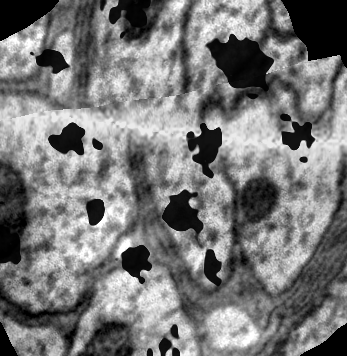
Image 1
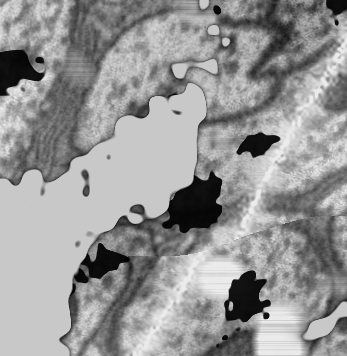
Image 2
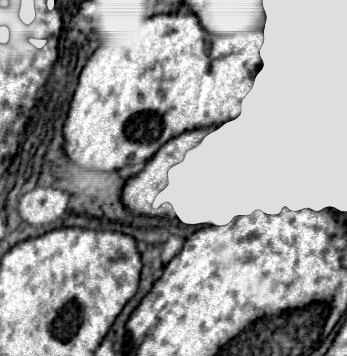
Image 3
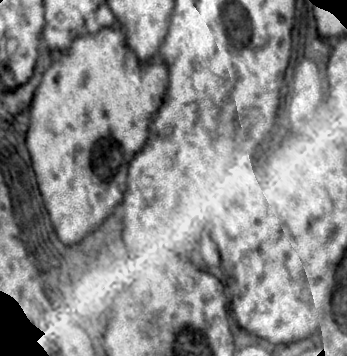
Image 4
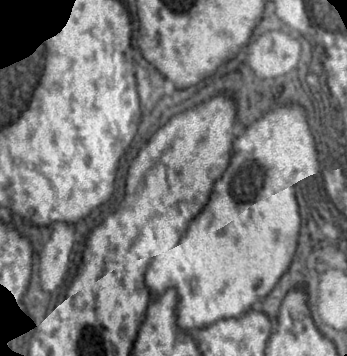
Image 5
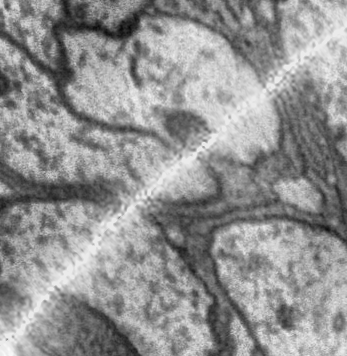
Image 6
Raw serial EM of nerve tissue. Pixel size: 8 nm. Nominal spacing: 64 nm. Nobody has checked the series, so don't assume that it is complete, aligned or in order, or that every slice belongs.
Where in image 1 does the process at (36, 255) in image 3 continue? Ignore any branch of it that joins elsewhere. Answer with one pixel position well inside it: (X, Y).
(131, 350)

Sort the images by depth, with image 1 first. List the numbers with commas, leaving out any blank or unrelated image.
1, 4, 5, 2, 3, 6

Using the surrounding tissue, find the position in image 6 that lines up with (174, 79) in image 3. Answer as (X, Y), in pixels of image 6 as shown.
(165, 84)

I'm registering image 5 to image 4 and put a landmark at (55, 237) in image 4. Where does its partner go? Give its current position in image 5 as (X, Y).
(310, 105)

